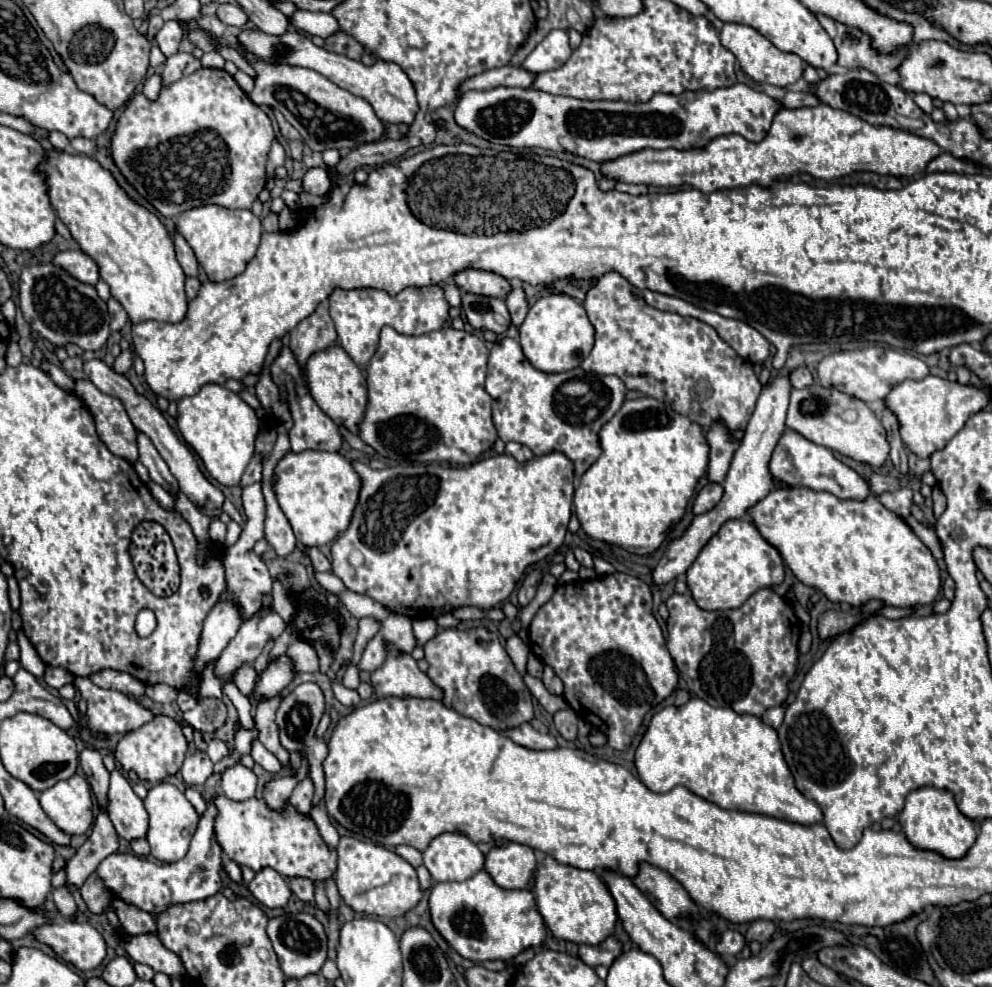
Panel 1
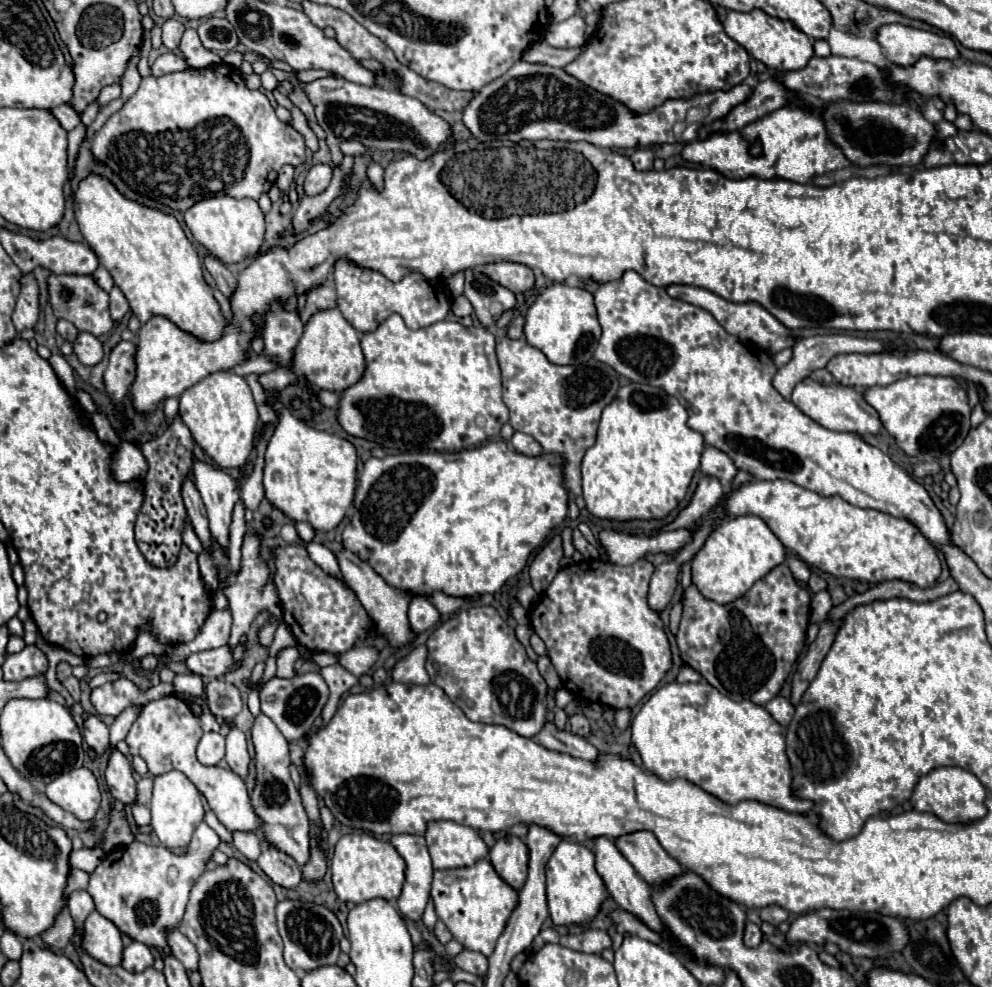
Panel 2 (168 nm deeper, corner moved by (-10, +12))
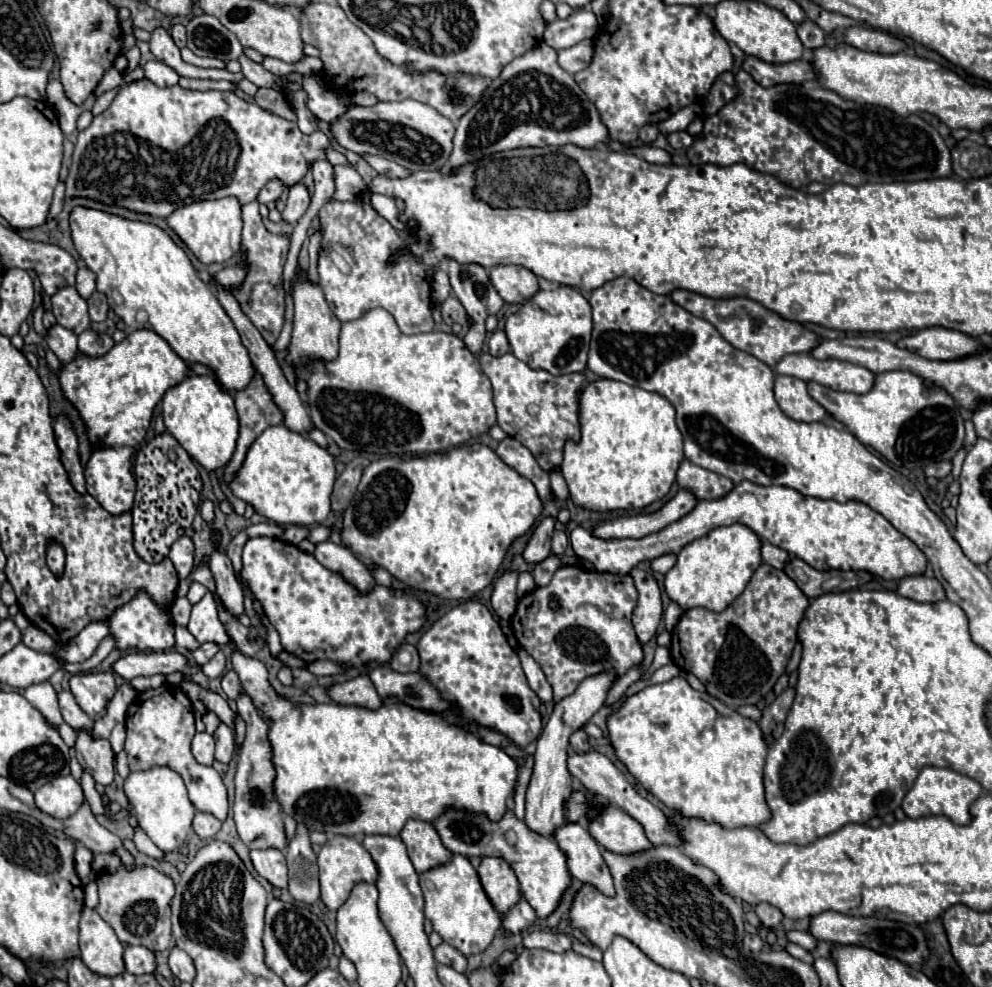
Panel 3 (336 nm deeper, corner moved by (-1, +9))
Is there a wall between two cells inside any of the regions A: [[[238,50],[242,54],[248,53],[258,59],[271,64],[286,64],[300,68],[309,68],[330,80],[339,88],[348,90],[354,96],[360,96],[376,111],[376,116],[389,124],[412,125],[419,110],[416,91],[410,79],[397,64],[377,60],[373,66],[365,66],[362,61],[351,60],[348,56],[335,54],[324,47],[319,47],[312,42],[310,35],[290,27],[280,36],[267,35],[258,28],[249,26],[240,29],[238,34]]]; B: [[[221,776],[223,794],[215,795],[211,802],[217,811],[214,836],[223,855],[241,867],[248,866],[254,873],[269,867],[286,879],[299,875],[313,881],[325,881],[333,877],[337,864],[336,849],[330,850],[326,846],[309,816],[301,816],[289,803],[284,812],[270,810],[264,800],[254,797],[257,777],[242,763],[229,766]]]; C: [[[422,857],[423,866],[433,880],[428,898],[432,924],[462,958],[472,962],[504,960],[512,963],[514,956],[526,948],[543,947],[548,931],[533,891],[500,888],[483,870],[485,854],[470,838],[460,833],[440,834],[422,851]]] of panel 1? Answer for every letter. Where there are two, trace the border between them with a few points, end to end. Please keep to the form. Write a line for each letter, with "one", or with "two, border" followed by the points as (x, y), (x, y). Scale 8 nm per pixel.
A: one
B: two, border (222, 794), (236, 800), (253, 797)
C: two, border (482, 869), (461, 881), (450, 880), (433, 883)

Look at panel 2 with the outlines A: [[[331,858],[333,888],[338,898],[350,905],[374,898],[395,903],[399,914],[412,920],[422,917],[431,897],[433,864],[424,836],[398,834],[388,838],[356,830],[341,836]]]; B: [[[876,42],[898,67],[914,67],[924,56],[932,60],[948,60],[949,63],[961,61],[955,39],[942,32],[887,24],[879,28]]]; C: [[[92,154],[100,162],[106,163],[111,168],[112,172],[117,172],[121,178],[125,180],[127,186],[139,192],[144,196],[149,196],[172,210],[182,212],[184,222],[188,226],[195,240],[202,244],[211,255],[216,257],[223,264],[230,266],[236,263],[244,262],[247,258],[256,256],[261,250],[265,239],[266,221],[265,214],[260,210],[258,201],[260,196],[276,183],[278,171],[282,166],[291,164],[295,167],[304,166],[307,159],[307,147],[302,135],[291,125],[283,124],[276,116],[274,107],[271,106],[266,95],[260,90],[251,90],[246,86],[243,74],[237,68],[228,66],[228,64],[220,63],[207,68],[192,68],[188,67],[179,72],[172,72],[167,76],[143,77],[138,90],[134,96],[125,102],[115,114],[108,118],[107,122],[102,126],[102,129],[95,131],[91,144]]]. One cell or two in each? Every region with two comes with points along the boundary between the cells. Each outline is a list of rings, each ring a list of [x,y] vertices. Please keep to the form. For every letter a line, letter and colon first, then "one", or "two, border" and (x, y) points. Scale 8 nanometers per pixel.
A: two, border (387, 839), (405, 862), (405, 880), (395, 902)
B: one
C: two, border (256, 200), (252, 197), (236, 198), (224, 194), (212, 195), (196, 201), (182, 212)

